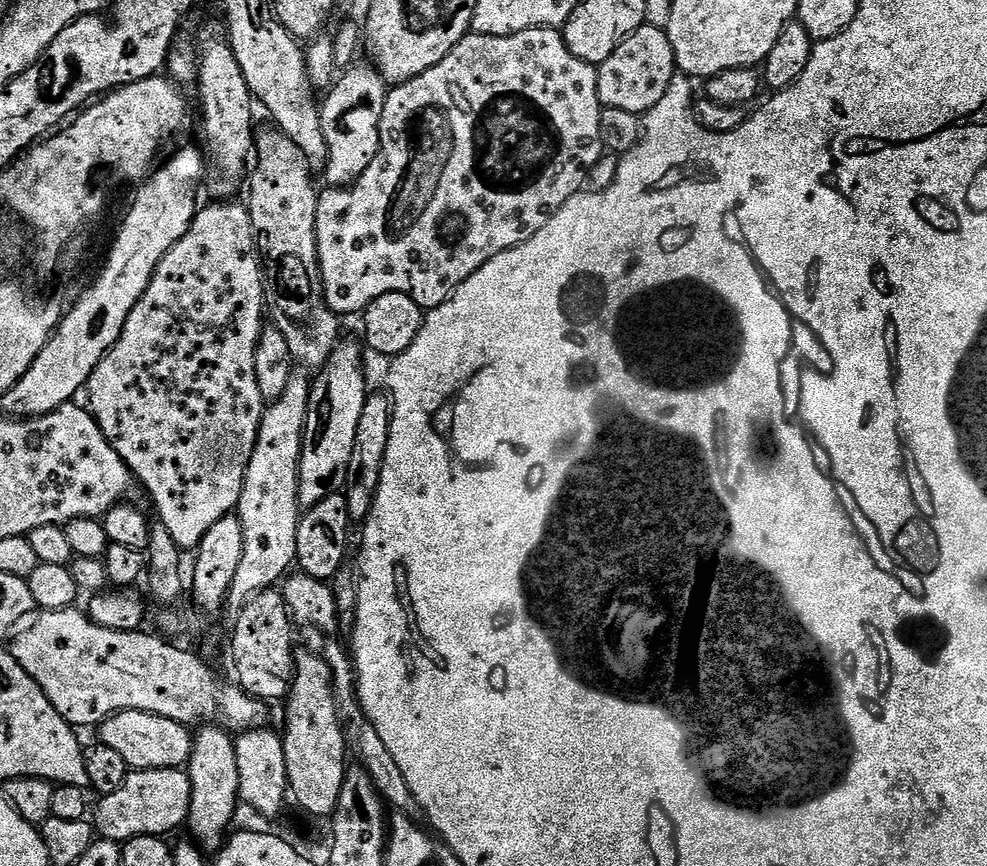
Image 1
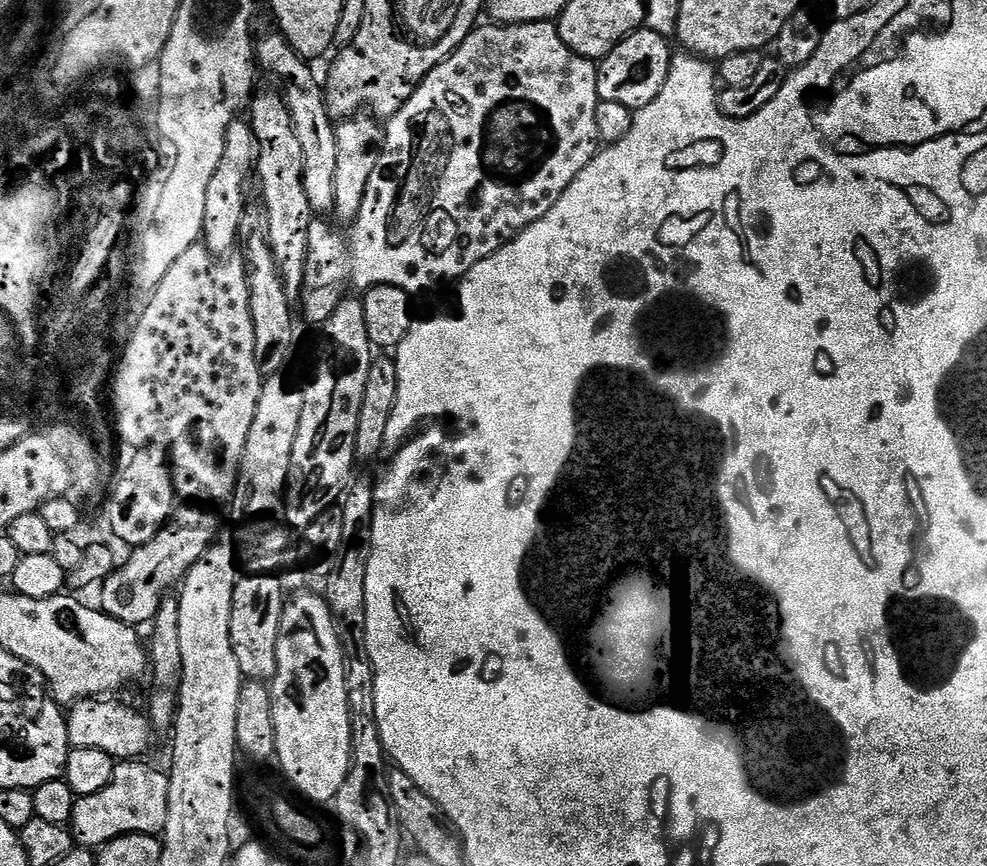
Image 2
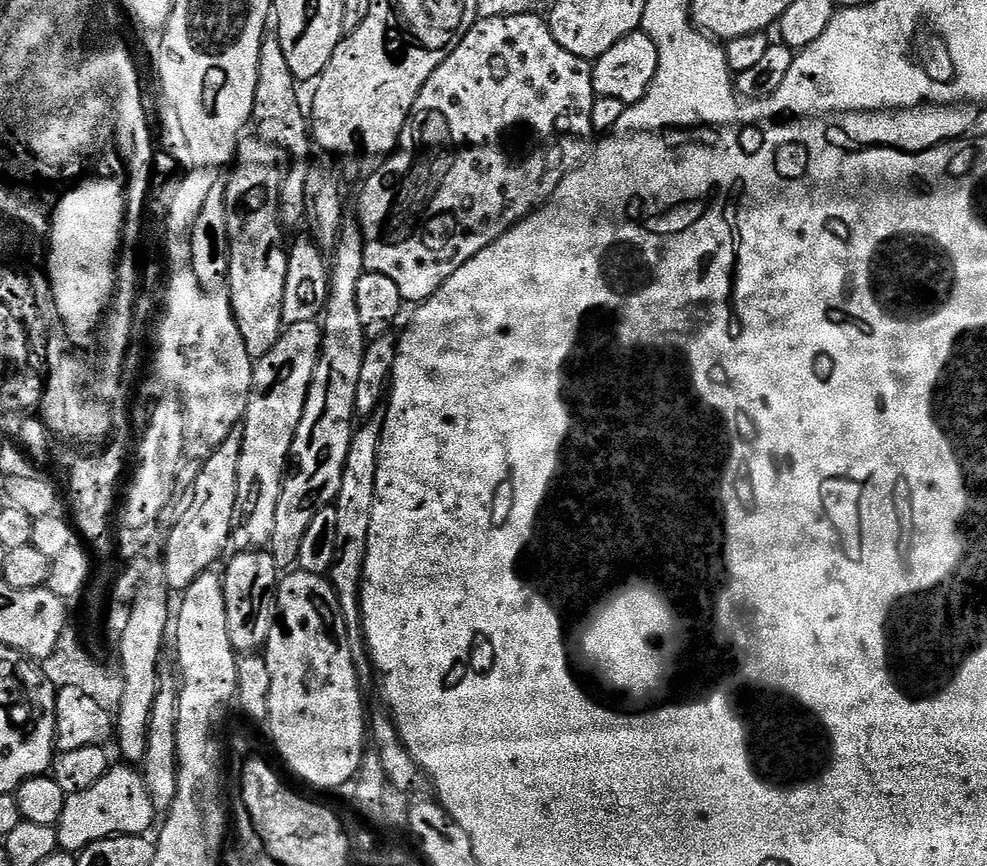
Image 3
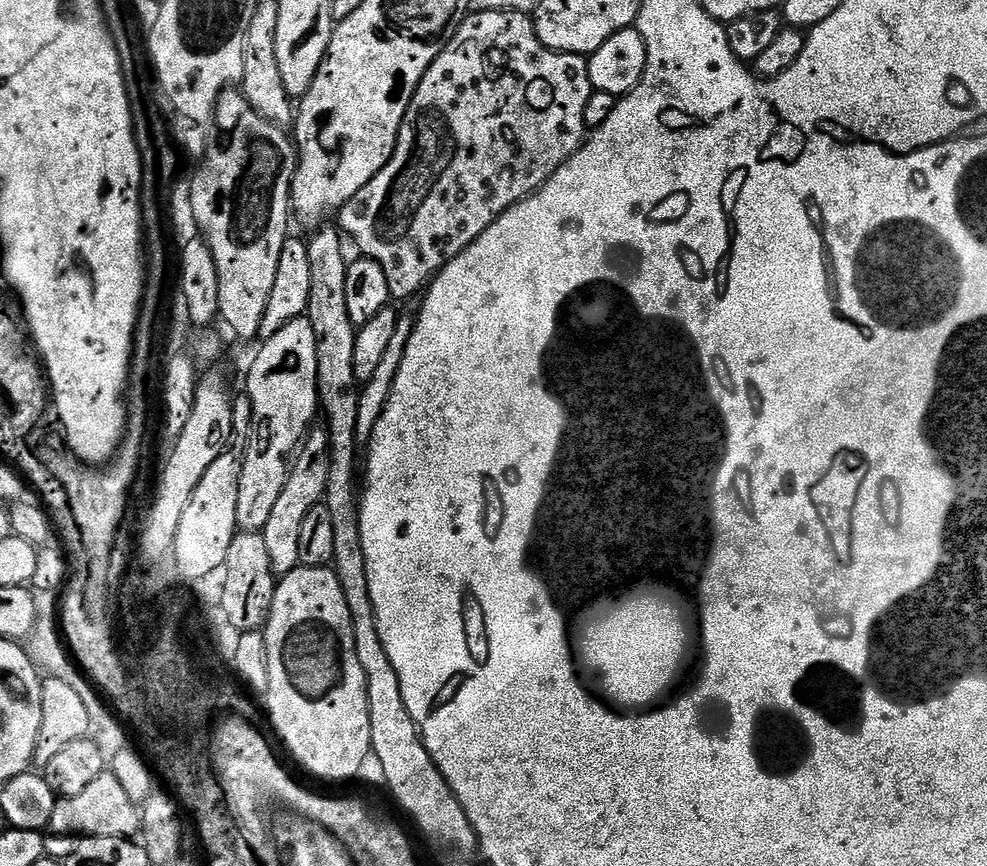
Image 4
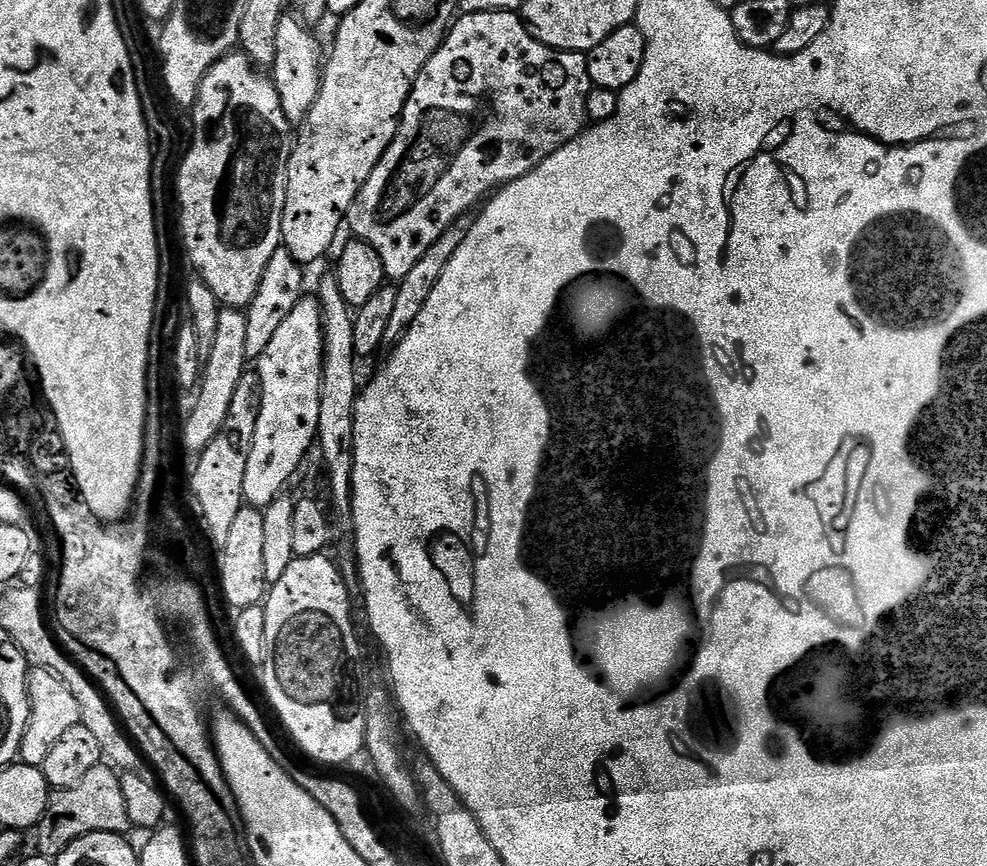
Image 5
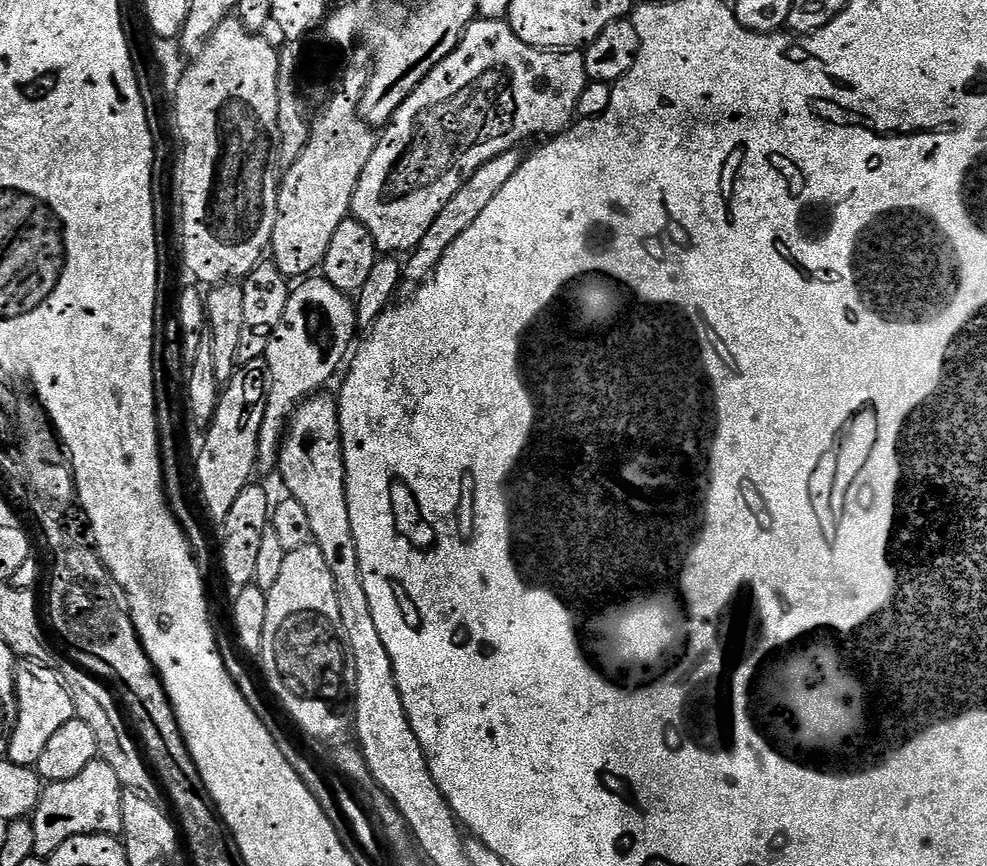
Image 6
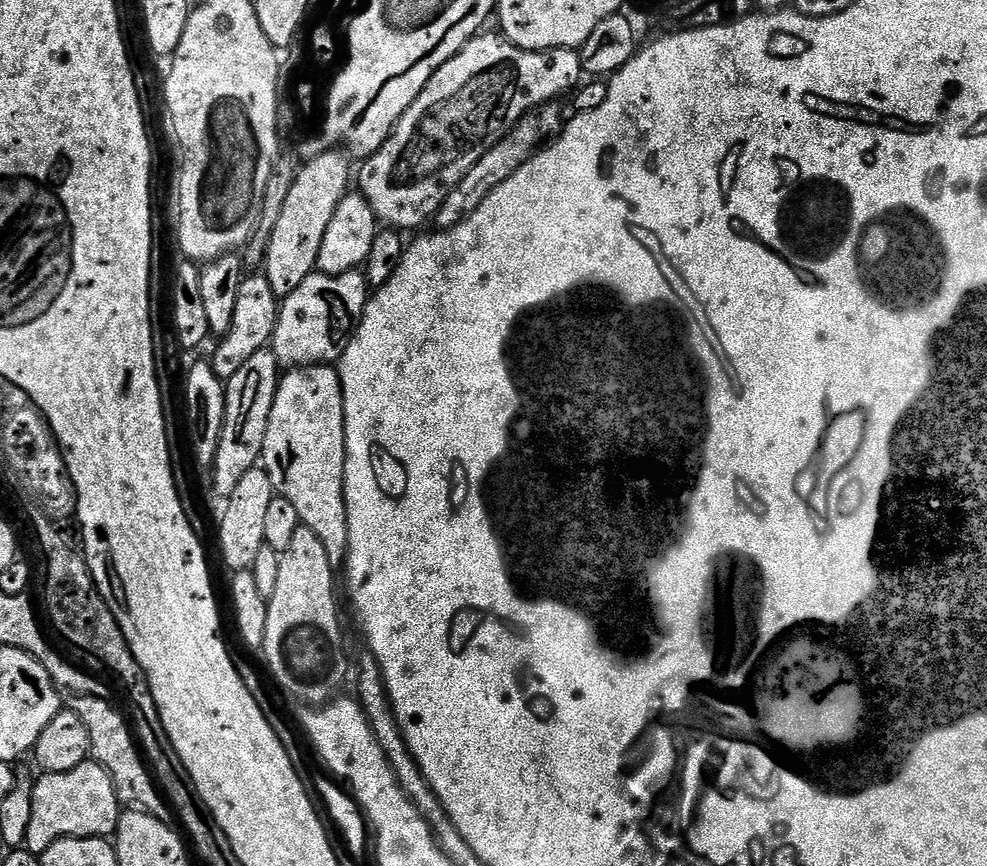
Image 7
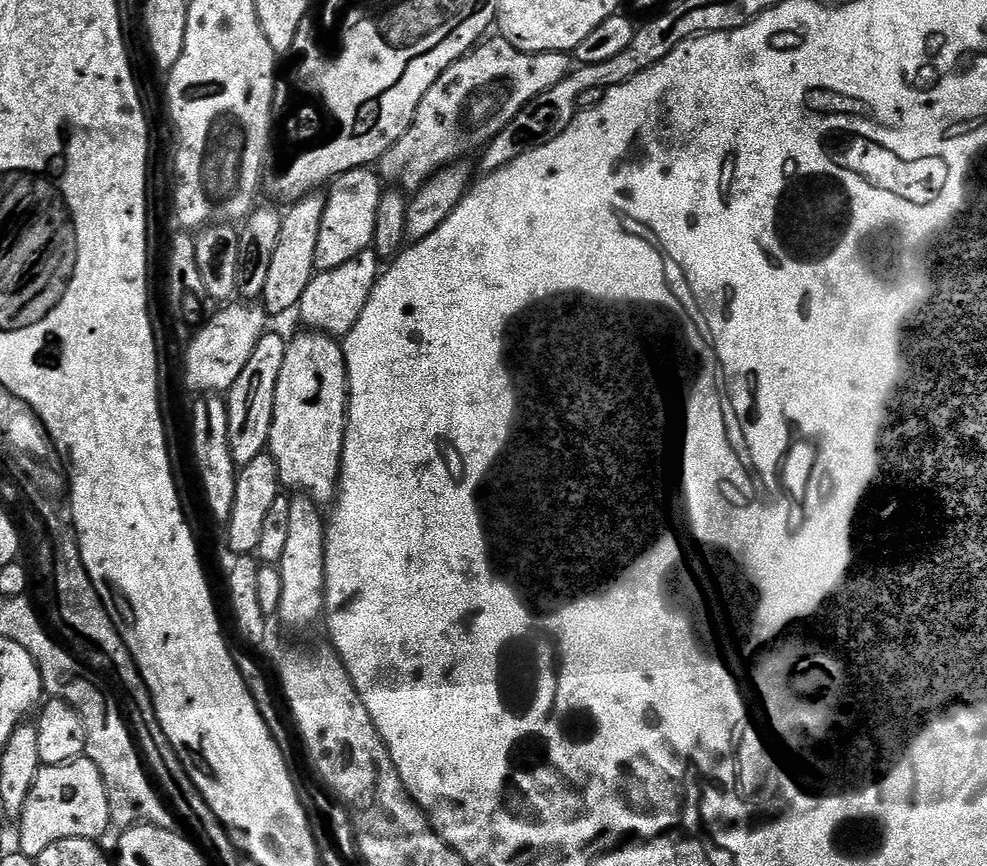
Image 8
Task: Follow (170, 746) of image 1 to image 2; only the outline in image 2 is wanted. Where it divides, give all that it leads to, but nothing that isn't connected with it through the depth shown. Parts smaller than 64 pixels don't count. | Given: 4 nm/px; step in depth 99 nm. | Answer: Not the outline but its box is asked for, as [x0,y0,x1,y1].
[67,698,154,762]

